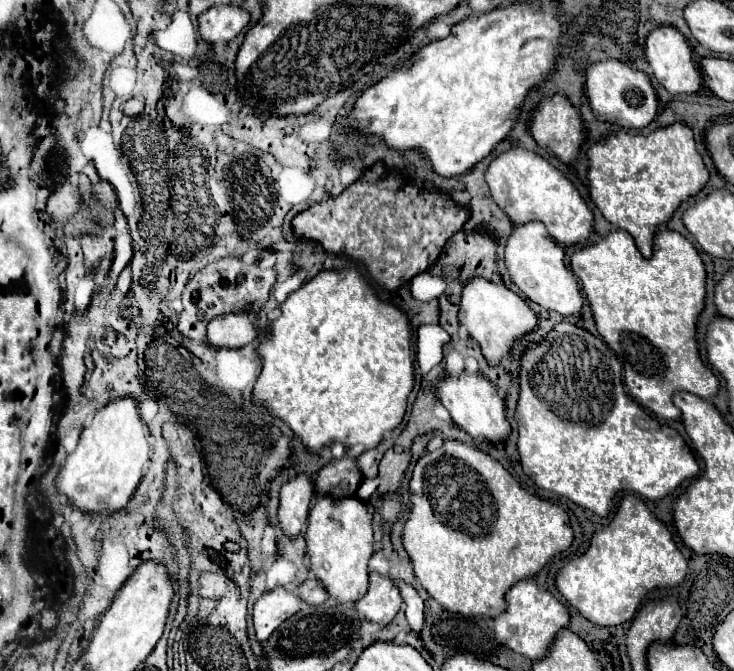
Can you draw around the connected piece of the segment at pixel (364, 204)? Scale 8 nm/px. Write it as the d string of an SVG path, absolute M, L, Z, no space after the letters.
M378 162L372 168L368 168L344 192L340 192L336 198L328 198L326 202L318 202L316 206L300 212L292 220L292 230L298 238L320 244L324 252L348 256L364 264L378 286L382 286L388 292L394 292L406 282L410 282L416 274L426 272L428 266L436 262L438 254L442 252L442 246L452 236L452 234L446 234L446 230L460 230L466 218L468 218L466 210L464 208L460 210L460 206L456 206L450 198L432 194L426 190L418 190L416 186L406 184L400 180L398 174L388 172L382 166L382 162Z

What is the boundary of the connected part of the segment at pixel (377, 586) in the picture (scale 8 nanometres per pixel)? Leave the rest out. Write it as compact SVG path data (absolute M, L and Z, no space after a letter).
M370 572L368 592L364 598L356 602L358 614L364 620L386 626L388 622L392 622L392 618L398 614L400 608L402 608L402 596L396 584L390 578L380 576L378 572Z

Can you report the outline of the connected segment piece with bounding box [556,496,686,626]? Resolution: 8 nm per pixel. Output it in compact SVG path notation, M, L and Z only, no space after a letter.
M624 496L612 520L592 534L588 550L562 564L556 576L556 588L584 618L602 626L618 626L636 614L650 590L676 586L684 576L686 560L668 528L642 500Z

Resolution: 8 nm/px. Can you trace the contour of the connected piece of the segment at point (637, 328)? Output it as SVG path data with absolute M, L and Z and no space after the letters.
M612 230L600 242L586 244L570 256L570 270L580 280L582 290L594 314L598 334L606 346L618 356L624 366L624 382L632 398L654 412L658 418L676 420L680 410L672 404L672 394L678 390L692 392L700 398L710 400L718 390L718 378L698 356L696 346L696 318L704 306L706 294L706 270L696 248L674 230L658 230L654 234L652 256L644 258L632 236L626 230Z

